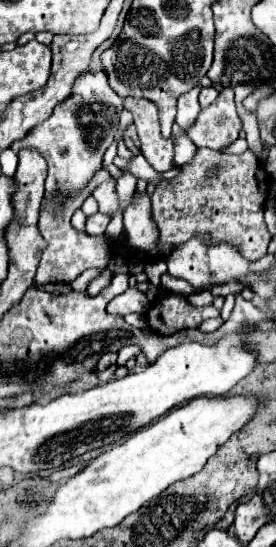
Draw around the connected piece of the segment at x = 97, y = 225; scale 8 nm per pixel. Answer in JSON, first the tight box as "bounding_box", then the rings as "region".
{"bounding_box":[86,211,112,235],"region":[[[100,211],[94,213],[94,215],[90,215],[88,221],[86,221],[86,233],[90,233],[90,235],[102,235],[106,231],[110,219],[112,219],[112,215],[100,213]]]}

